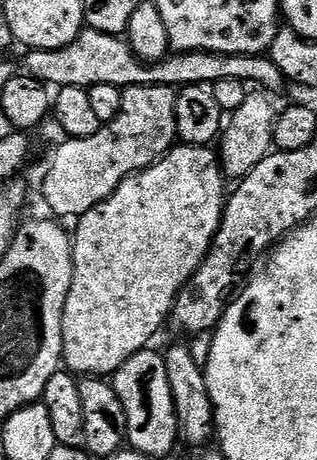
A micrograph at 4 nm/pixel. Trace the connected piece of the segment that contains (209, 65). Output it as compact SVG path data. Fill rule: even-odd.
M82 28L80 35L71 43L58 49L35 49L24 54L24 72L34 81L46 87L79 87L90 85L171 85L174 87L205 87L214 81L240 81L250 83L260 77L274 76L275 69L265 59L257 57L223 57L217 53L178 53L166 56L156 63L142 64L132 55L132 50L120 36L97 33Z

